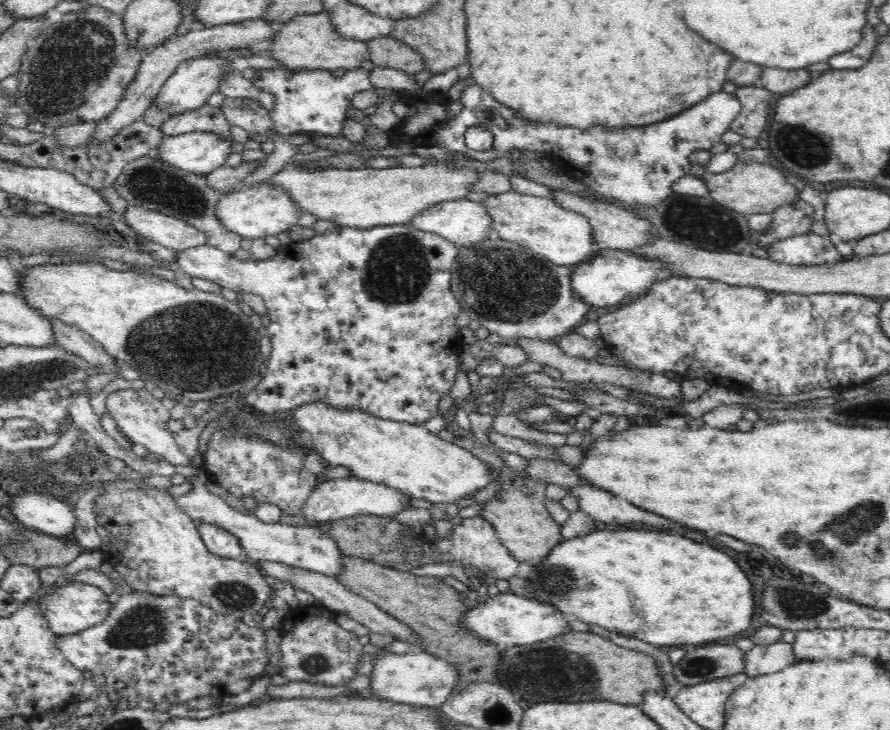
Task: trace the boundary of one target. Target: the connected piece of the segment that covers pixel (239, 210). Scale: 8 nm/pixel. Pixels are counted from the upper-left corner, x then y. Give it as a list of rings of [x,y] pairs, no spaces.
[[[254,181],[221,197],[215,203],[215,218],[227,233],[248,240],[265,239],[266,237],[278,237],[278,234],[287,232],[300,217],[300,211],[296,209],[294,202],[280,189],[274,189],[272,185]]]

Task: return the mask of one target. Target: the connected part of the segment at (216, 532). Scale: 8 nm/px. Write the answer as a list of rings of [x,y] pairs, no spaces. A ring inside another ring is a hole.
[[[202,522],[199,531],[212,554],[240,562],[252,562],[238,538],[228,533],[227,530]]]

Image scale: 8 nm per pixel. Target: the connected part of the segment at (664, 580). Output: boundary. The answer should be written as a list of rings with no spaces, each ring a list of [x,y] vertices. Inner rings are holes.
[[[622,529],[615,531],[594,531],[588,536],[573,538],[564,541],[557,549],[550,553],[550,556],[542,562],[541,566],[535,567],[536,572],[531,574],[534,598],[557,606],[563,613],[572,613],[583,622],[592,622],[592,624],[602,624],[608,630],[616,630],[620,634],[628,634],[634,638],[642,638],[644,642],[650,644],[662,644],[664,646],[672,646],[672,644],[692,644],[692,646],[704,646],[704,644],[718,644],[718,640],[726,640],[732,636],[738,636],[746,630],[752,628],[754,616],[756,616],[756,592],[754,592],[754,584],[748,578],[748,574],[738,566],[738,562],[734,558],[730,558],[728,554],[720,552],[718,548],[706,546],[706,544],[698,544],[694,540],[688,540],[680,534],[666,534],[666,532],[646,532],[646,530],[628,530]]]

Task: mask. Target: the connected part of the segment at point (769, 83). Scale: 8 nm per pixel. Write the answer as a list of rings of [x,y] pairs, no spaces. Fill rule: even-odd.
[[[763,67],[756,86],[764,87],[772,94],[790,92],[794,88],[802,88],[808,82],[806,70],[782,70],[778,68]]]

